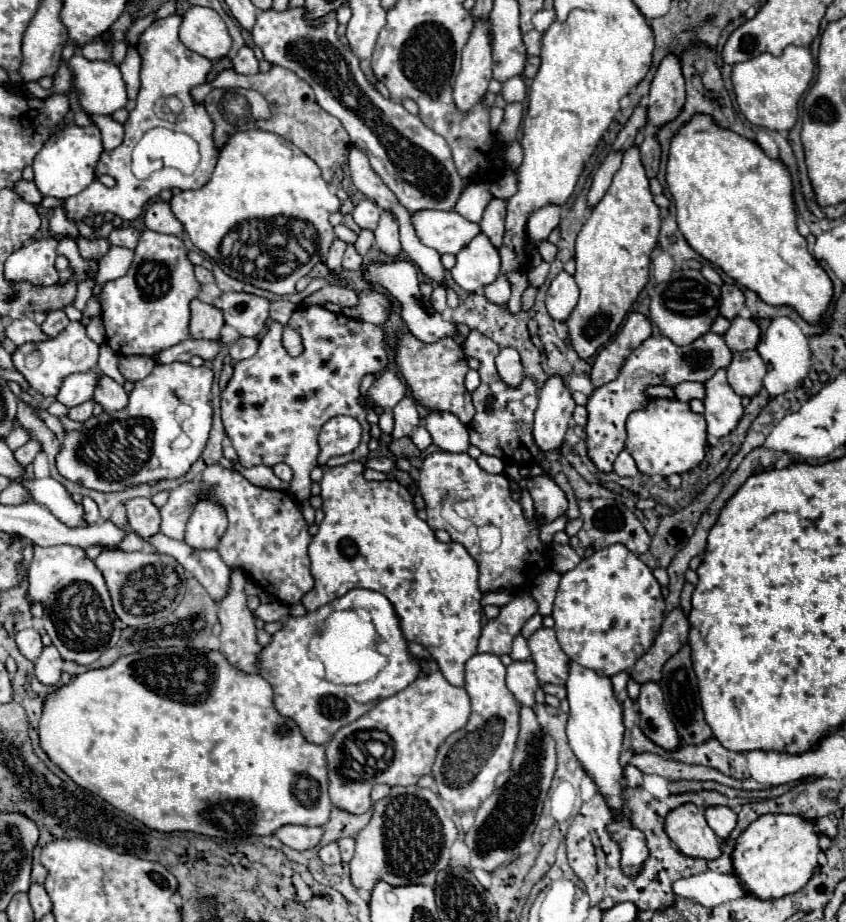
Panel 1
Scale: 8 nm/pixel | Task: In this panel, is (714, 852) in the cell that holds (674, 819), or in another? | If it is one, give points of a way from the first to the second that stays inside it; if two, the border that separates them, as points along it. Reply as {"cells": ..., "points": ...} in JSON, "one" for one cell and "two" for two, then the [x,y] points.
{"cells":"one","points":[[693,832]]}

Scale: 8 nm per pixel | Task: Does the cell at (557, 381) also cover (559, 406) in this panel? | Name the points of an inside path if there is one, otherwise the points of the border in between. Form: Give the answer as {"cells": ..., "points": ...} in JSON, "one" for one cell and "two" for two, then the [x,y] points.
{"cells":"one","points":[[554,400]]}

